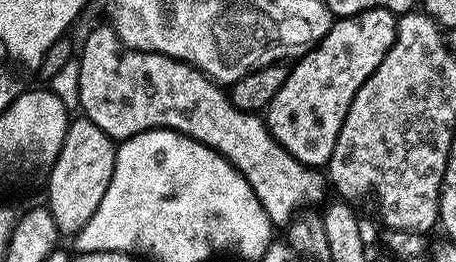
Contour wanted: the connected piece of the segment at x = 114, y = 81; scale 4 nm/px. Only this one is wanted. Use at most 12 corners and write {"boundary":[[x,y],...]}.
{"boundary":[[81,44],[77,103],[110,140],[180,132],[242,174],[275,226],[329,180],[204,72]]}

